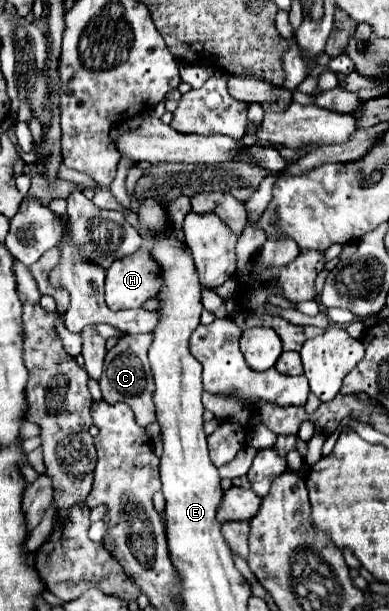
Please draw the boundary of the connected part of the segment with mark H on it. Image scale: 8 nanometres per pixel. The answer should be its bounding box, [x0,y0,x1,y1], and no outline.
[106,245,164,311]

